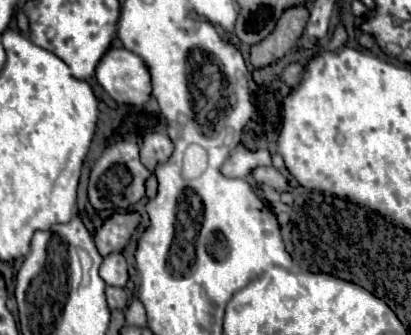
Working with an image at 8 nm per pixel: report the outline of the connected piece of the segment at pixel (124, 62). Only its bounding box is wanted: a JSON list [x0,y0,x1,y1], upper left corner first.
[96,49,152,105]

